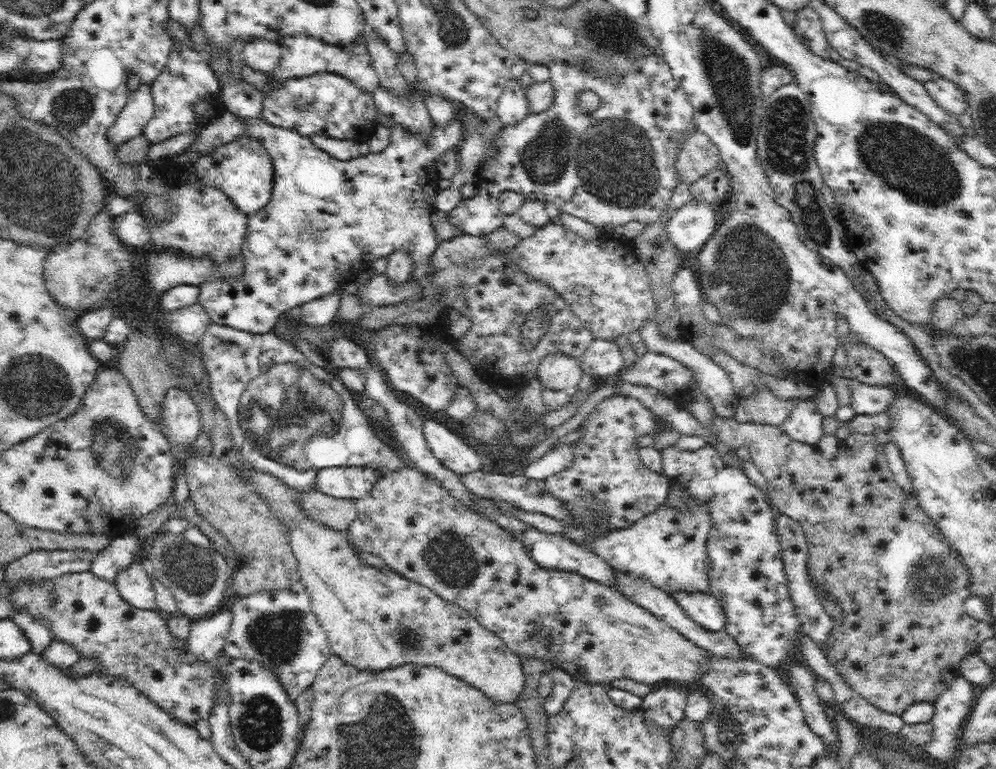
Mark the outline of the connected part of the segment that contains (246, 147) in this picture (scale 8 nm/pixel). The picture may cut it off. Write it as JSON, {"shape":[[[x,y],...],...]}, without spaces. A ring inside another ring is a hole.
{"shape":[[[248,134],[238,136],[233,142],[214,149],[210,154],[201,155],[196,163],[184,164],[182,168],[189,180],[224,191],[238,211],[248,216],[270,203],[274,185],[272,158],[262,141],[248,137]]]}

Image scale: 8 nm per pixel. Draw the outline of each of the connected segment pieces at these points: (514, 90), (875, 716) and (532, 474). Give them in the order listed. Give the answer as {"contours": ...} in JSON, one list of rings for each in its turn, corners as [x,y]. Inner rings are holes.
{"contours":[[[[510,79],[504,86],[502,94],[497,102],[497,116],[504,124],[518,124],[528,114],[528,86],[524,86],[520,80]]],[[[856,692],[852,694],[852,698],[842,704],[841,708],[854,724],[862,724],[870,728],[884,728],[888,732],[897,733],[905,723],[900,715],[878,709]]],[[[561,444],[545,452],[542,458],[534,460],[523,470],[523,474],[534,480],[545,480],[553,474],[568,468],[572,460],[573,444]]]]}

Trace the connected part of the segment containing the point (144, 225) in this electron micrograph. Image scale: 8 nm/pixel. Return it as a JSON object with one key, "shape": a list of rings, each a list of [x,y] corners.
{"shape":[[[136,210],[113,218],[117,237],[129,248],[138,249],[151,240],[148,223]]]}

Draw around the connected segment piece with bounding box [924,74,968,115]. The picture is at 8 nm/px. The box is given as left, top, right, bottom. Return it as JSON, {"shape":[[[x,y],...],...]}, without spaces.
{"shape":[[[934,75],[935,78],[924,82],[924,86],[938,105],[951,114],[967,112],[968,101],[966,101],[964,90],[951,80]]]}

